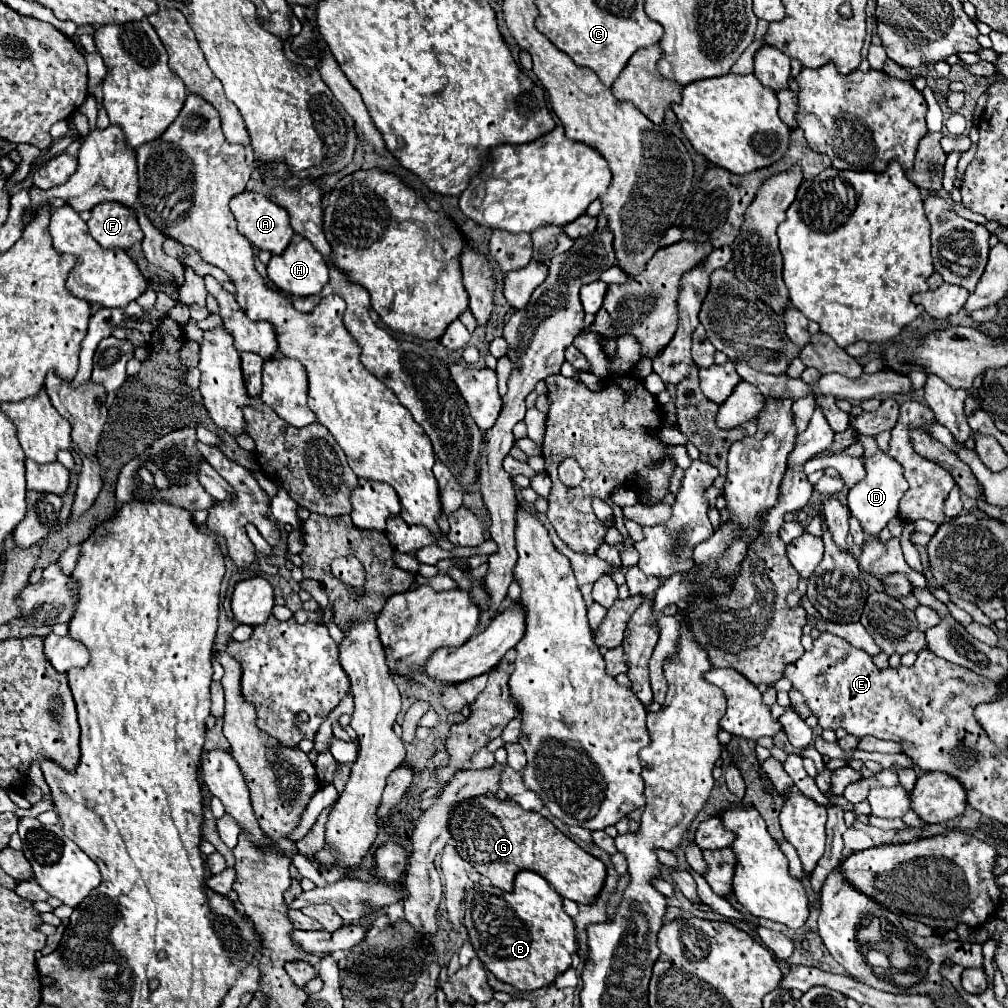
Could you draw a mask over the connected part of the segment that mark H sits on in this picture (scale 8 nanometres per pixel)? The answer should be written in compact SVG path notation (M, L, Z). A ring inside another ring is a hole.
M292 242L282 254L268 262L268 278L294 296L312 296L328 282L328 264L324 256L308 242Z

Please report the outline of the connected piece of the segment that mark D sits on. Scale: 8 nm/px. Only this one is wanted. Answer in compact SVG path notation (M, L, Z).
M878 450L874 456L866 456L864 458L864 468L866 468L864 480L854 484L848 492L848 508L850 508L852 516L858 518L858 522L862 524L866 534L878 536L878 532L894 516L898 516L898 504L900 504L900 498L904 496L908 484L906 484L902 466L892 456L888 456L886 452Z

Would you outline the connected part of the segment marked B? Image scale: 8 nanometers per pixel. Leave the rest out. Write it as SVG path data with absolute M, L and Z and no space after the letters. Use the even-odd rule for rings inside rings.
M522 870L516 874L514 892L502 892L494 886L478 886L468 892L464 926L468 928L470 942L476 950L476 956L482 960L484 968L492 972L500 982L514 986L516 990L530 992L554 984L556 976L566 972L572 966L572 956L576 954L576 928L574 920L564 912L562 898L558 892L538 874Z

